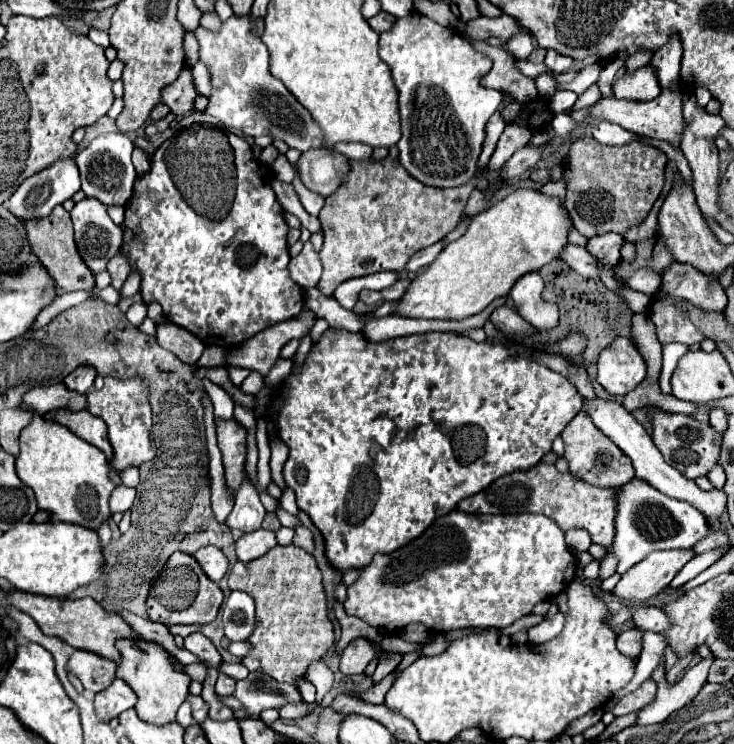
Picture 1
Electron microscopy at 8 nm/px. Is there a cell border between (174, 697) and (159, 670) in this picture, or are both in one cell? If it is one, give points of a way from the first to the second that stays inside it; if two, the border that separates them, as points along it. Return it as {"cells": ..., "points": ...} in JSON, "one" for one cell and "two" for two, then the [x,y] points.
{"cells":"one","points":[[161,684]]}

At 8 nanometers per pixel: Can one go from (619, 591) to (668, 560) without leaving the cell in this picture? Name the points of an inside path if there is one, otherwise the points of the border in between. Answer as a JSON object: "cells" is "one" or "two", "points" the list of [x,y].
{"cells":"one","points":[[645,575]]}

